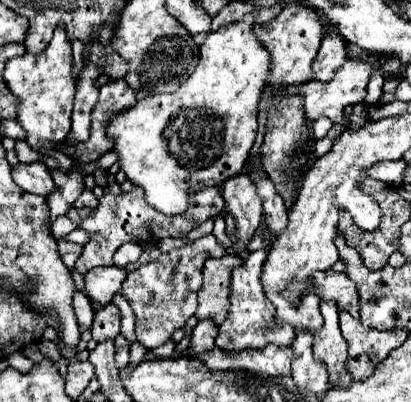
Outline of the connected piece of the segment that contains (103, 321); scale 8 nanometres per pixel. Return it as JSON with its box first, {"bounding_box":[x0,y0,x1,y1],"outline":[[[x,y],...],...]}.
{"bounding_box":[93,303,121,343],"outline":[[[109,303],[103,309],[95,311],[95,321],[93,321],[93,339],[97,343],[115,339],[119,335],[119,325],[121,325],[121,313],[119,309]]]}

